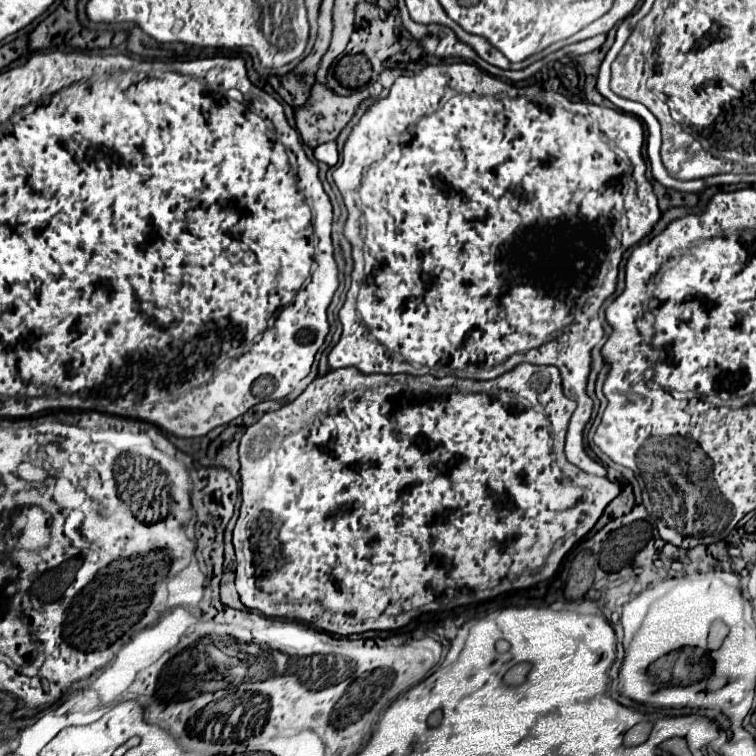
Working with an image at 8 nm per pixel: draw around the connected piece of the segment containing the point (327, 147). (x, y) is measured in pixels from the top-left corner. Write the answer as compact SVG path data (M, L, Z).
M331 141L331 143L325 143L325 145L319 145L319 147L315 149L315 159L327 163L329 167L333 167L333 165L337 163L337 159L339 159L339 155L337 155L337 145L335 145L333 141Z

